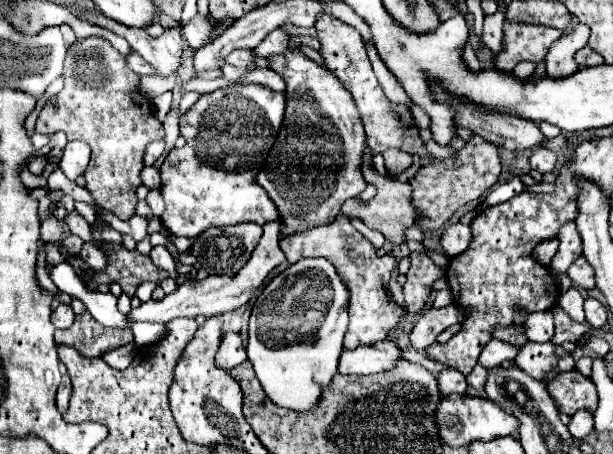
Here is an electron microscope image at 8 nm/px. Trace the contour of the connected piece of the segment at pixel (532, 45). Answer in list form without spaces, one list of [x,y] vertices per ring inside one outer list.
[[[504,24],[504,52],[496,58],[496,66],[510,72],[516,62],[542,62],[552,42],[556,42],[562,32],[554,28],[534,28],[524,24]]]

